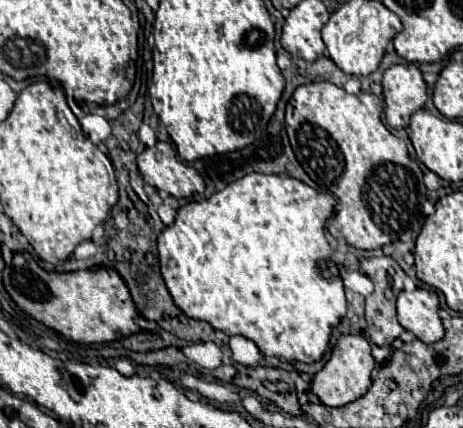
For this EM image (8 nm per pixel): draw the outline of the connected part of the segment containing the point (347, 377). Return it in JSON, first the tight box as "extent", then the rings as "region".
{"extent":[312,334,376,408],"region":[[[362,334],[340,336],[336,346],[332,348],[330,360],[324,364],[324,368],[320,372],[316,372],[316,376],[312,380],[312,394],[316,398],[320,398],[320,402],[324,406],[330,406],[330,408],[346,406],[346,404],[354,402],[356,398],[360,398],[370,388],[374,366],[376,364],[370,354],[370,344]]]}

